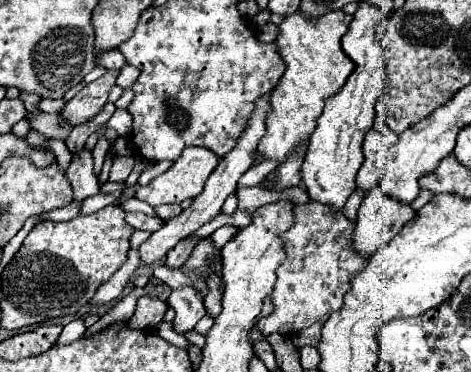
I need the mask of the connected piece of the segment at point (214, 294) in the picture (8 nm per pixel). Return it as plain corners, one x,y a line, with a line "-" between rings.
211,273
211,279
207,281
207,285
209,285
209,293
207,293
207,297
205,297
205,309
207,309
207,313
215,319
219,313
221,313
221,291
219,291
219,283
221,283
221,279
215,275
215,273

